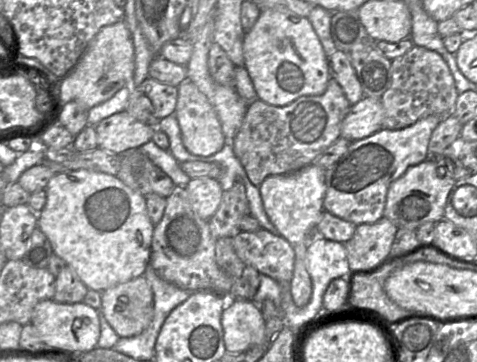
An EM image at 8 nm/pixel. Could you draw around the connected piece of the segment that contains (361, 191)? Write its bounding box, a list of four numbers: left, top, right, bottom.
[323,115,443,226]

